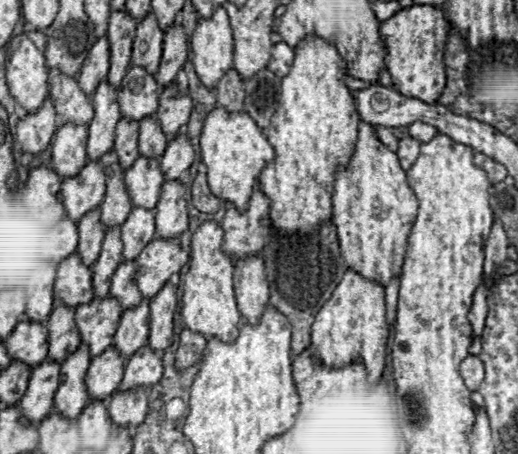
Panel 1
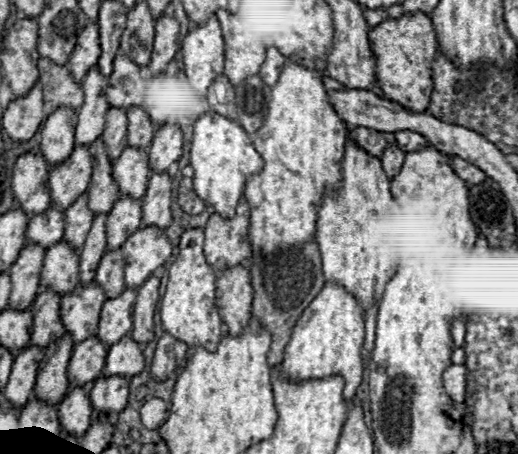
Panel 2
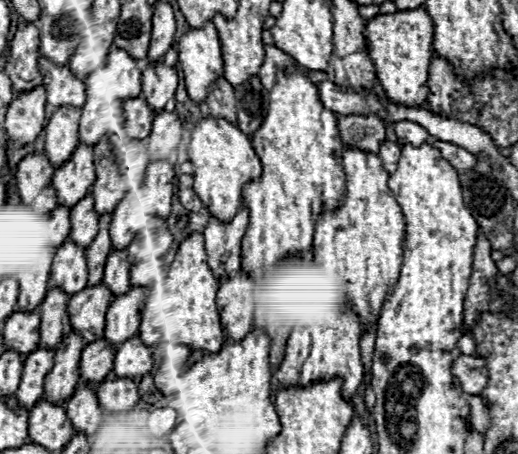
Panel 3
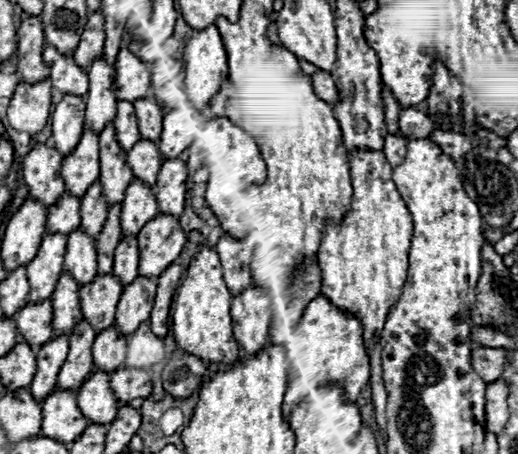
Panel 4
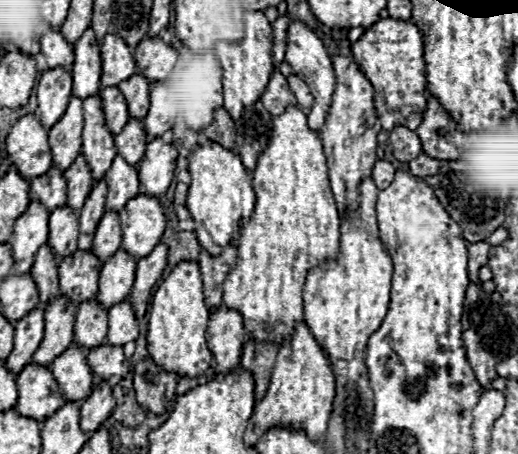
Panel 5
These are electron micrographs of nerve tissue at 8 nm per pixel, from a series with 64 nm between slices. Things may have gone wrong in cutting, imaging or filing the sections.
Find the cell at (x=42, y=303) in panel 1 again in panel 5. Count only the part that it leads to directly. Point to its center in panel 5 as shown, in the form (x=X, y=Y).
(x=31, y=232)

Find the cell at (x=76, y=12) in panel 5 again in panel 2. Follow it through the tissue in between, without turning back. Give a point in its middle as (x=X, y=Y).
(x=85, y=56)

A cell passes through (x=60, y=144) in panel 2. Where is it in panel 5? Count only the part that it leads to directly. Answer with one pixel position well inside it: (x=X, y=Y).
(x=55, y=86)

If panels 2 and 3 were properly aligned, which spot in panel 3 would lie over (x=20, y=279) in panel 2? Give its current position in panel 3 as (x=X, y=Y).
(x=25, y=288)

